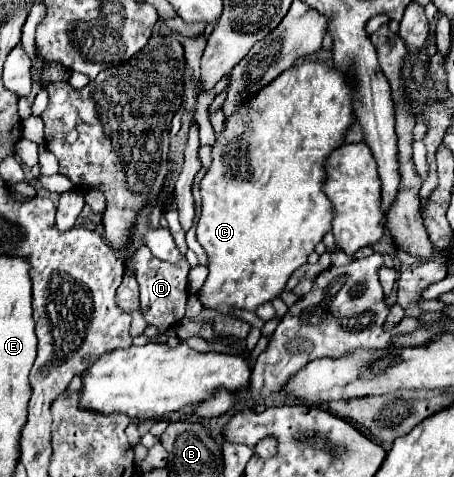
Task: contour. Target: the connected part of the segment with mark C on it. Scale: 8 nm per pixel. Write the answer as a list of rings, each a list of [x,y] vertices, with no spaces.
[[[301,60],[299,64],[293,66],[293,70],[285,70],[279,78],[275,78],[275,82],[271,82],[267,88],[263,88],[253,100],[245,102],[239,112],[235,112],[231,118],[225,120],[225,130],[217,136],[217,142],[213,144],[213,162],[211,168],[207,172],[207,176],[201,180],[201,196],[203,196],[203,216],[199,220],[197,226],[197,240],[203,246],[203,250],[207,252],[207,268],[209,268],[209,276],[203,284],[203,290],[199,294],[199,300],[203,304],[203,308],[209,310],[217,310],[225,316],[231,314],[231,310],[239,308],[239,310],[249,310],[255,312],[257,306],[271,302],[273,298],[277,298],[283,290],[285,284],[289,280],[289,276],[307,262],[307,256],[315,250],[315,244],[321,242],[323,234],[329,232],[331,228],[331,214],[333,214],[333,206],[329,202],[329,198],[323,194],[321,184],[325,178],[325,160],[329,156],[329,152],[333,152],[337,146],[343,144],[345,132],[347,128],[353,124],[353,106],[351,106],[351,98],[349,98],[349,80],[343,72],[337,72],[321,62],[311,62],[311,60]]]

